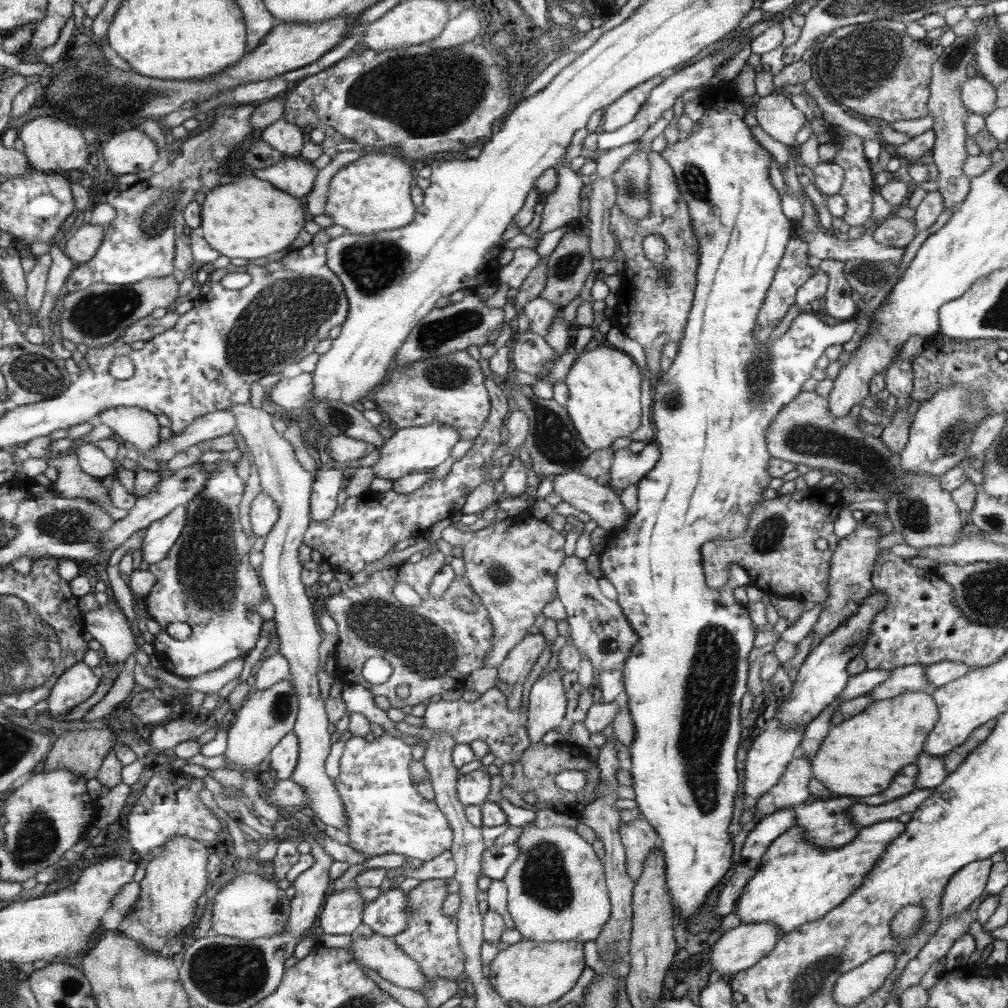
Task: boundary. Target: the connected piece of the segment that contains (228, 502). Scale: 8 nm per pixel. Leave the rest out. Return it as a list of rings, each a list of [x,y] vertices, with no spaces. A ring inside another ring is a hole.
[[[218,461],[210,466],[210,470],[214,472],[206,489],[186,505],[189,512],[188,524],[177,539],[177,544],[170,549],[165,561],[149,566],[149,572],[154,574],[157,582],[143,600],[147,614],[161,626],[161,634],[155,635],[151,642],[153,656],[160,668],[181,678],[198,677],[236,658],[250,658],[250,654],[258,650],[258,642],[266,638],[266,614],[262,614],[262,602],[266,602],[269,595],[266,594],[258,566],[254,566],[256,537],[246,534],[246,526],[242,526],[246,478],[238,474],[237,464],[228,461]],[[172,622],[187,622],[192,630],[190,636],[177,640],[166,634],[166,626]]]

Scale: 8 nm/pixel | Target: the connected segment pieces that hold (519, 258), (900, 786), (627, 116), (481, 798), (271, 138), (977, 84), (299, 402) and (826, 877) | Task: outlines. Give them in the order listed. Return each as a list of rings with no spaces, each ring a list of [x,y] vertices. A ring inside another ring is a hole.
[[[518,247],[514,249],[514,258],[510,263],[502,265],[498,271],[500,283],[508,284],[510,288],[519,289],[528,274],[540,264],[541,256],[534,249]]]
[[[916,764],[906,765],[894,778],[894,786],[888,786],[880,794],[858,797],[858,803],[868,806],[878,806],[890,802],[896,798],[906,796],[916,788],[916,777],[918,777],[918,766]]]
[[[659,75],[637,89],[631,89],[619,101],[614,102],[614,106],[606,107],[604,111],[604,131],[618,130],[618,128],[632,122],[640,107],[648,101],[649,93],[656,87],[663,78]]]
[[[484,766],[460,776],[460,780],[457,781],[457,794],[462,804],[467,807],[485,803],[491,789],[491,779],[492,776]]]
[[[284,117],[260,130],[260,138],[286,157],[300,157],[304,146],[303,129]]]
[[[977,74],[964,82],[961,100],[970,112],[988,116],[996,109],[997,89]]]
[[[301,373],[293,378],[282,376],[270,396],[273,402],[286,410],[309,406],[312,398],[312,373]]]
[[[896,820],[878,822],[870,826],[860,827],[856,837],[852,842],[838,848],[828,848],[814,846],[806,839],[806,830],[802,826],[798,828],[795,824],[792,829],[782,834],[769,846],[762,866],[754,877],[750,878],[749,884],[742,889],[742,894],[738,897],[736,916],[741,924],[761,924],[769,923],[777,926],[782,935],[797,930],[800,926],[818,921],[829,913],[832,913],[840,905],[844,905],[846,898],[853,896],[858,888],[861,888],[862,881],[866,880],[870,872],[873,872],[878,860],[885,856],[886,849],[893,844],[896,838],[906,832],[906,824]]]

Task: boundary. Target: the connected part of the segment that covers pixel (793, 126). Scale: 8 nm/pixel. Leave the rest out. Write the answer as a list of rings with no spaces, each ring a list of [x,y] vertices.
[[[786,93],[761,97],[755,116],[764,132],[782,144],[796,148],[796,134],[802,130],[806,117]]]

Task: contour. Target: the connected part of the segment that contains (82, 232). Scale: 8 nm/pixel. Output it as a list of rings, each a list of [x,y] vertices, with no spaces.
[[[82,219],[63,241],[61,247],[66,256],[76,264],[88,262],[101,248],[102,241],[105,240],[105,230],[106,226],[93,226]]]

